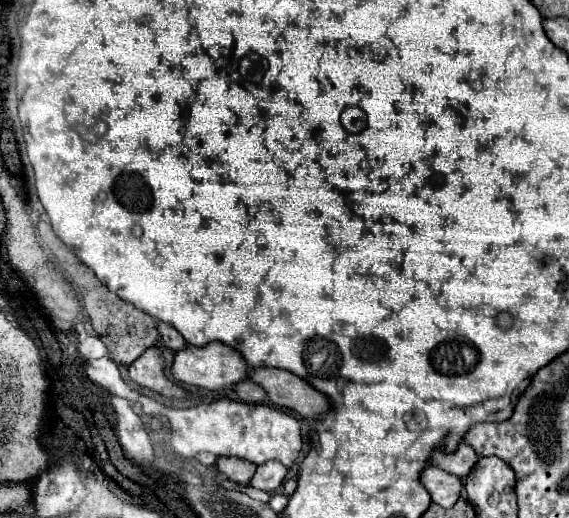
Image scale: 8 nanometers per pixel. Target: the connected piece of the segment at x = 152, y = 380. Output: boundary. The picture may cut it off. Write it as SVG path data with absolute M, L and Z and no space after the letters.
M150 347L144 355L140 355L128 369L130 379L144 387L144 389L152 389L168 399L186 399L186 391L182 387L178 387L176 383L168 381L164 375L164 357L156 347Z

